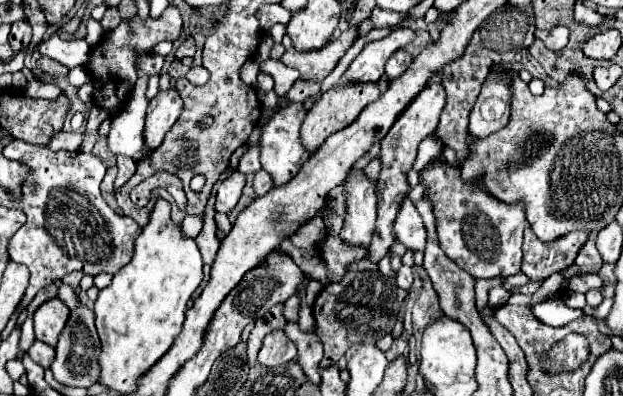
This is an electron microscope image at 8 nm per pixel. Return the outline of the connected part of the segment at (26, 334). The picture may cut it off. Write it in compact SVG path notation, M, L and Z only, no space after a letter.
M28 316L22 324L22 338L20 338L20 346L22 350L28 350L28 346L34 342L34 332L32 332L32 326L34 326L34 320L32 316Z

